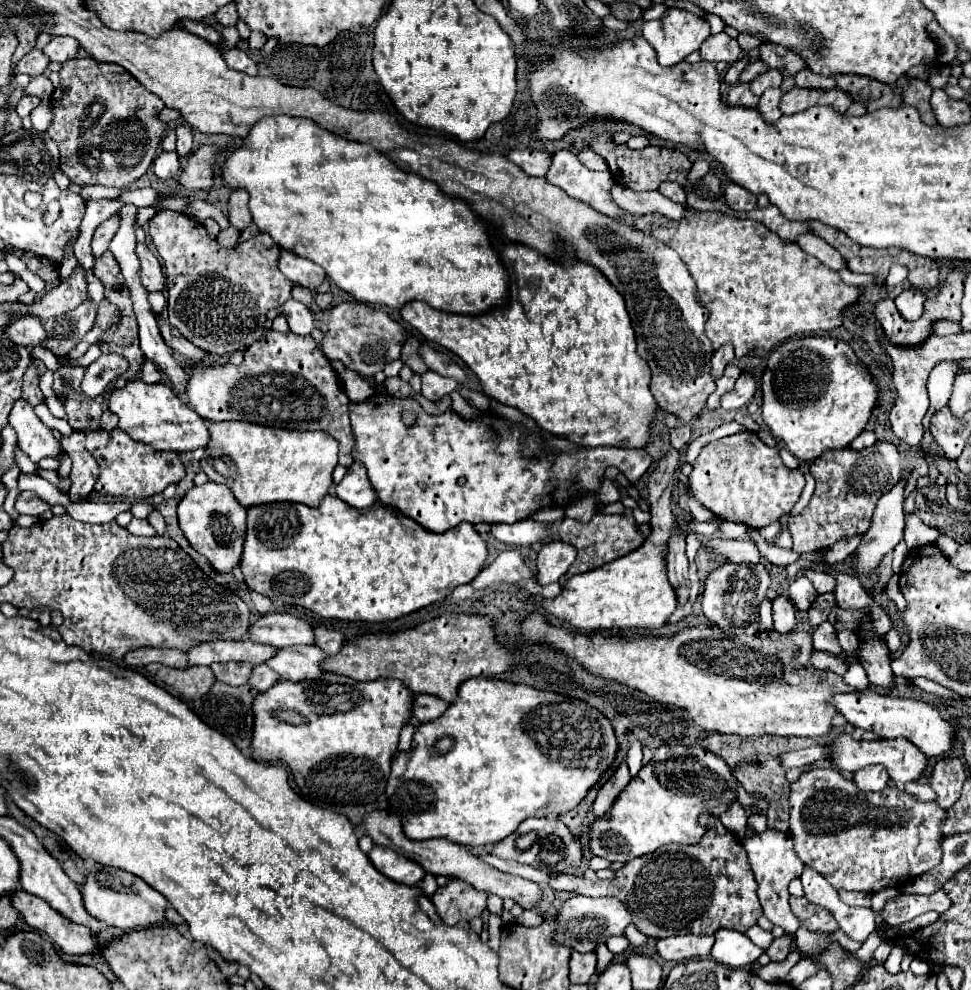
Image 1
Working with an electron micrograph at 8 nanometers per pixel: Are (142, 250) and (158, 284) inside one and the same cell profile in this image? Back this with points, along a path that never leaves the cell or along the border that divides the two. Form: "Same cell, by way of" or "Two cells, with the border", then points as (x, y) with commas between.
Same cell, by way of (153, 262)

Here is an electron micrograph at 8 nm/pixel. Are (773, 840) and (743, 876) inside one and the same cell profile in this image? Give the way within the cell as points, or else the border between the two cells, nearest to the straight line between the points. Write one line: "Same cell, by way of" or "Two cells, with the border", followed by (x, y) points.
Two cells, with the border (742, 840), (748, 855), (749, 865), (758, 883), (757, 893), (762, 905), (763, 916)

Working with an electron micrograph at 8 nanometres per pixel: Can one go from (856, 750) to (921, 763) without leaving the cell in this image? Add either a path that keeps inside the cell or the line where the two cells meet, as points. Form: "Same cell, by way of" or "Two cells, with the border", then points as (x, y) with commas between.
Same cell, by way of (879, 757), (904, 775)

